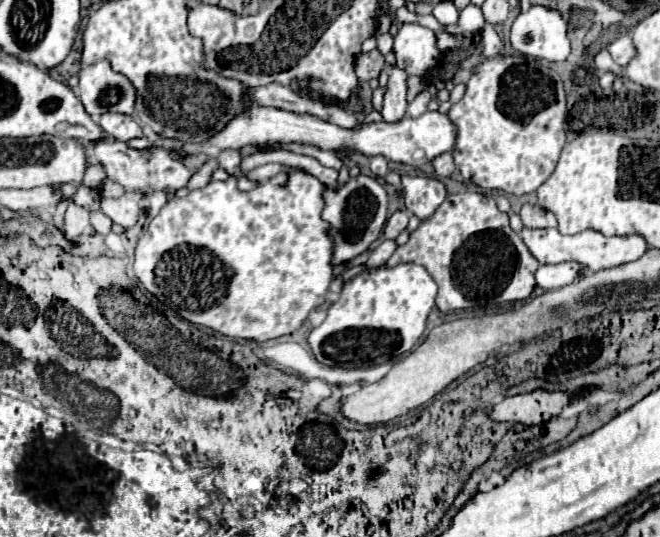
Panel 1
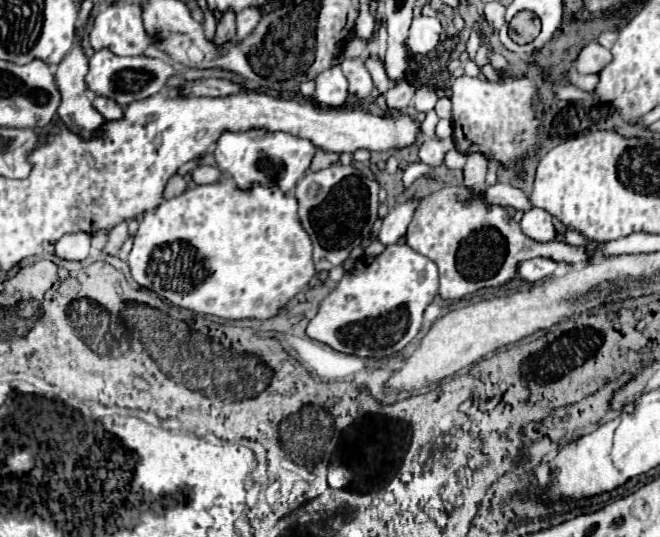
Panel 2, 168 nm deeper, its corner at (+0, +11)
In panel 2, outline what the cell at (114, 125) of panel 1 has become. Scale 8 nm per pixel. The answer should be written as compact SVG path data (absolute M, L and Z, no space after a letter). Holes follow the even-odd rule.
M97 96L93 106L105 116L105 120L119 120L119 116L123 116L123 108L119 104L115 104L115 100L107 100L103 96Z

